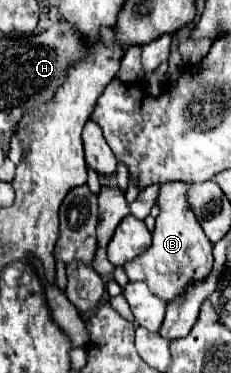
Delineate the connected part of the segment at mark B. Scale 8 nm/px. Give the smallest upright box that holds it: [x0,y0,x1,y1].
[124,182,212,302]

